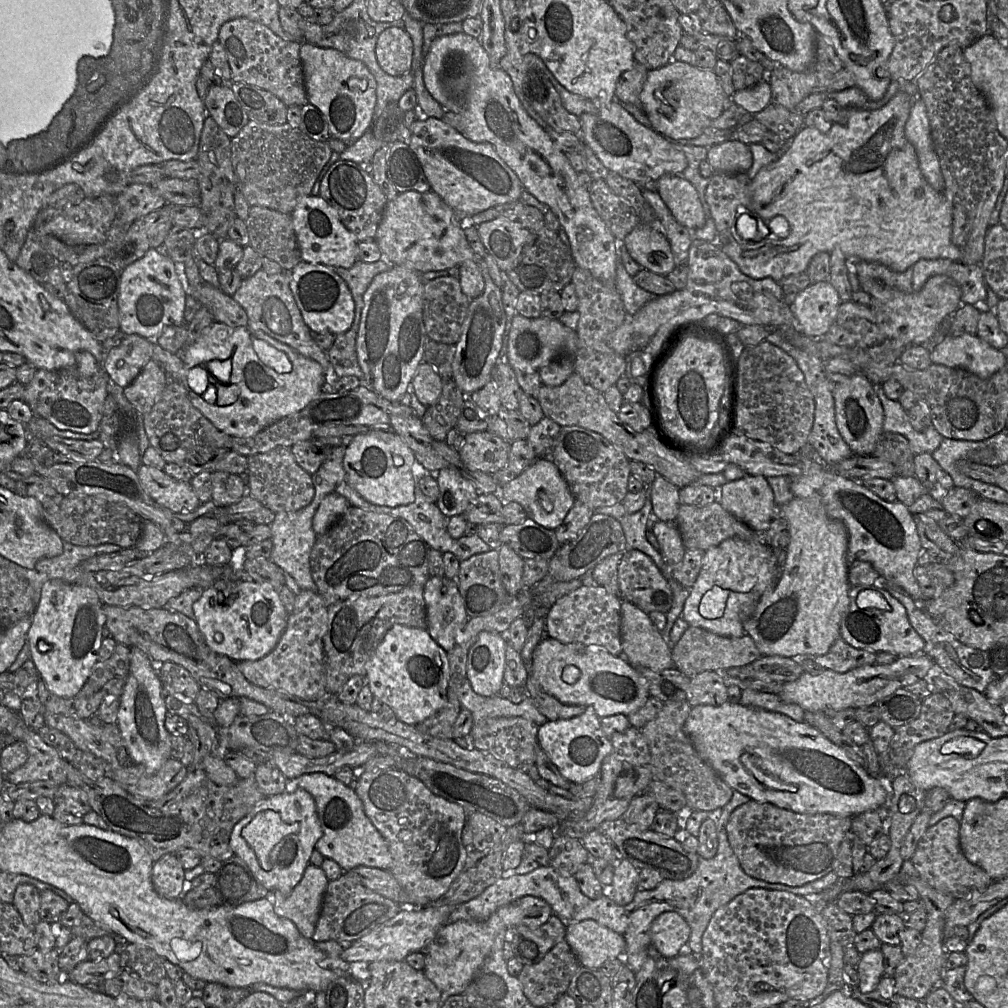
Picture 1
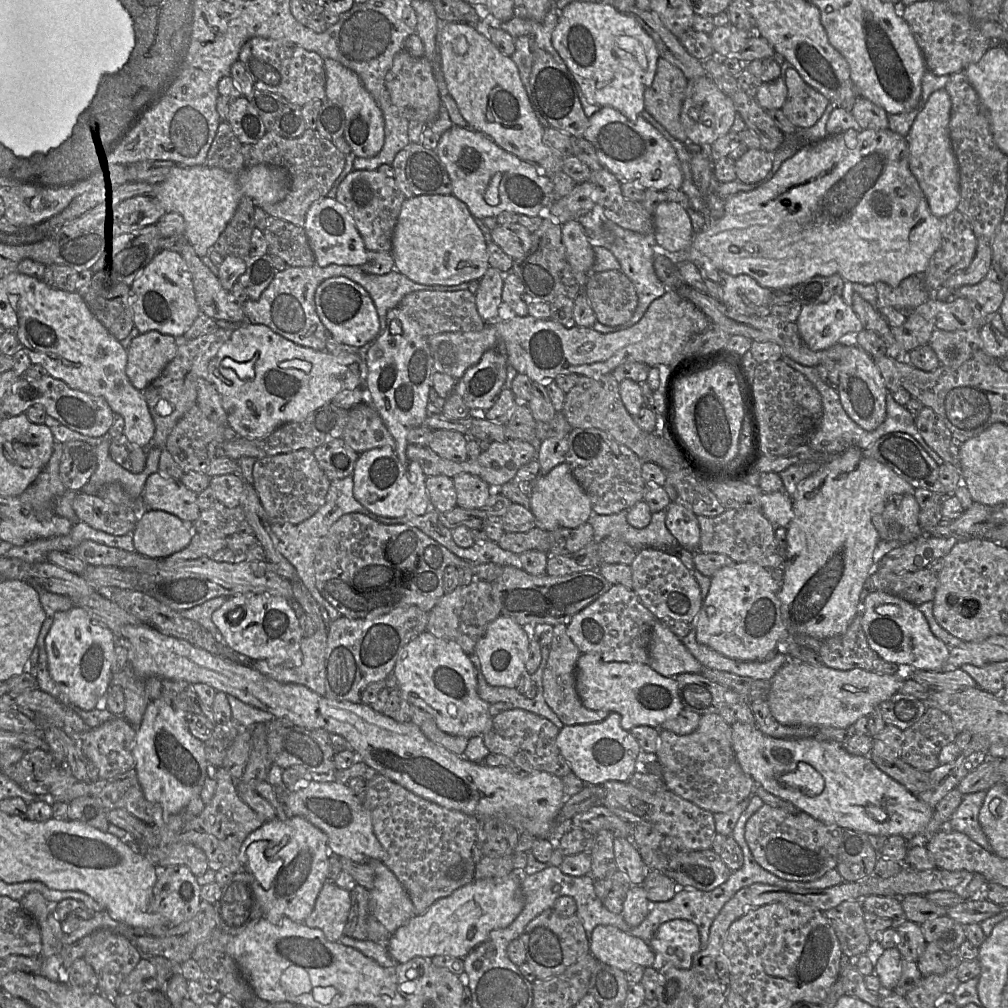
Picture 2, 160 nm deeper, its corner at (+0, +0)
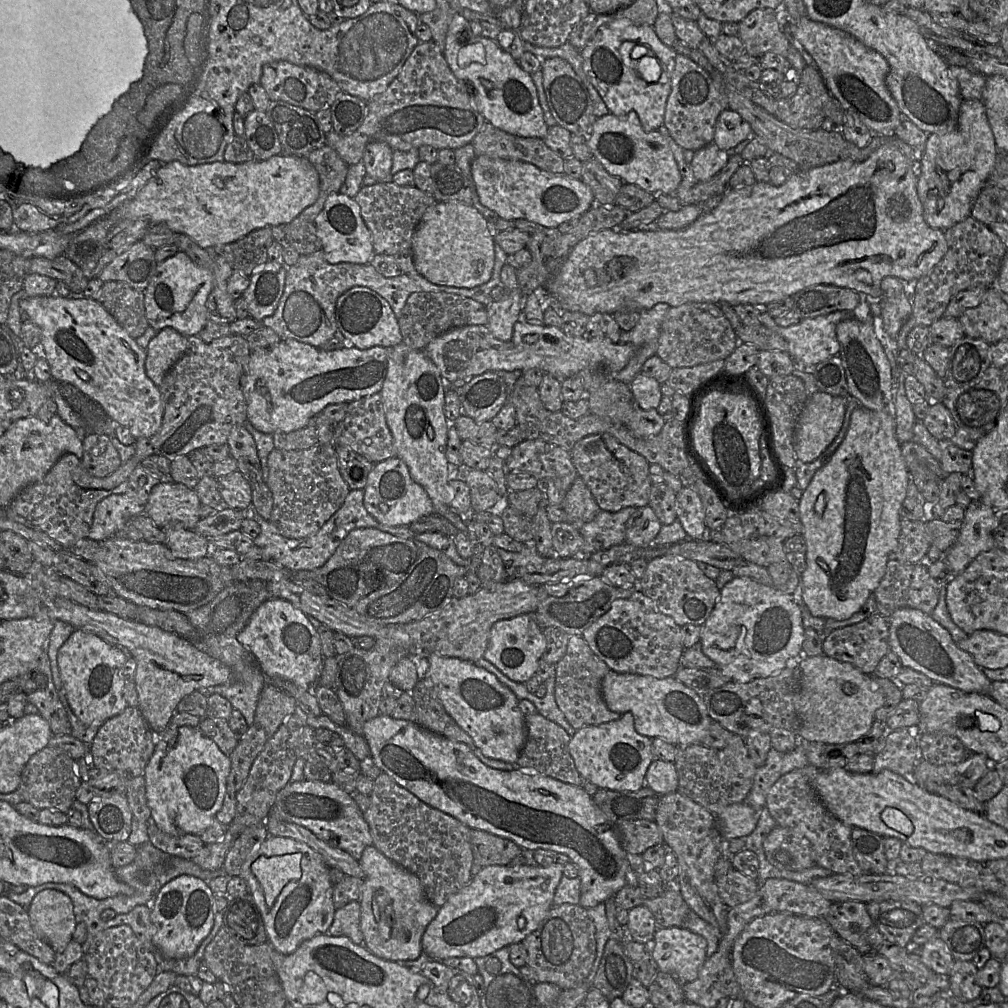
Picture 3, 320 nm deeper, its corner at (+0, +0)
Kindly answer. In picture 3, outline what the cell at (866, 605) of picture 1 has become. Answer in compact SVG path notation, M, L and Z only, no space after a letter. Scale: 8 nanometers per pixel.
M900 608L888 619L889 648L900 659L902 666L925 674L933 682L951 686L964 692L986 694L991 681L973 657L959 649L950 633L931 616L918 609Z

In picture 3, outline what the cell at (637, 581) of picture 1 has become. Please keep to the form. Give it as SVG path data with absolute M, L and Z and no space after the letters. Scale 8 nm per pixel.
M671 554L648 560L644 575L637 581L637 589L652 599L663 614L673 618L680 626L702 626L720 595L715 580L708 578L697 562Z

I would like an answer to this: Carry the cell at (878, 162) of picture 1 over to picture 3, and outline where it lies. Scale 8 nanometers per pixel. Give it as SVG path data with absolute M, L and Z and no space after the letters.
M880 146L866 160L856 162L841 160L824 166L800 170L788 177L787 181L775 186L771 183L756 182L755 184L729 189L717 207L702 215L688 226L677 230L602 230L580 241L570 251L559 270L546 285L553 303L560 309L577 311L591 316L595 313L614 314L618 311L650 309L658 303L666 303L670 307L691 302L709 302L717 304L728 302L737 304L752 304L762 309L765 305L793 296L797 292L819 284L829 284L846 287L859 293L865 293L873 298L881 298L883 293L881 283L883 278L894 276L906 280L906 292L912 298L912 284L926 276L944 257L947 252L947 242L943 230L930 227L924 219L923 205L918 195L918 178L915 161L907 158L902 152L888 146Z

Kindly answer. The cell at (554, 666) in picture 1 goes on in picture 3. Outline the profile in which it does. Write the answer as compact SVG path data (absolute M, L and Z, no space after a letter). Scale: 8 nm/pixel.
M610 670L601 682L601 694L611 711L620 715L630 712L633 715L637 733L664 739L676 746L701 744L713 722L701 696L675 677L658 679Z

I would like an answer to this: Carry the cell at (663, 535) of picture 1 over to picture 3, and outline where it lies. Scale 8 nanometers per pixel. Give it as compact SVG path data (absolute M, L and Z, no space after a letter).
M688 487L676 493L677 520L681 523L689 539L708 540L710 529L705 523L705 513L699 495Z

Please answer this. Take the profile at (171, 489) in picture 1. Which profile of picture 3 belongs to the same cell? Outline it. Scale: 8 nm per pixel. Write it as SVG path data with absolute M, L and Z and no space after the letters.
M163 480L152 488L145 513L159 528L176 523L192 530L200 519L200 505L194 489L172 480Z

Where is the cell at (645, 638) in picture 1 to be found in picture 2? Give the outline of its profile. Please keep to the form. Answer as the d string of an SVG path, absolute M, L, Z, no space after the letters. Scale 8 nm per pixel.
M657 620L648 644L648 665L665 677L700 674L705 669L662 620Z

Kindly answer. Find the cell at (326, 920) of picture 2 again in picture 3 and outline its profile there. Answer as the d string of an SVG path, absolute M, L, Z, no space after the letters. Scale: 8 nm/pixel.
M353 901L336 909L328 934L332 936L345 936L357 945L364 945L359 902Z

